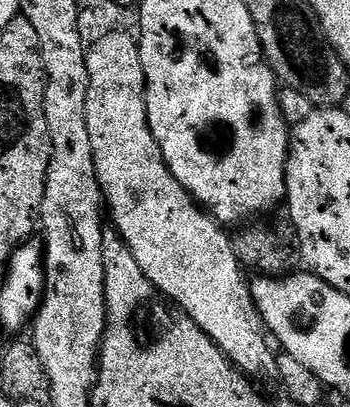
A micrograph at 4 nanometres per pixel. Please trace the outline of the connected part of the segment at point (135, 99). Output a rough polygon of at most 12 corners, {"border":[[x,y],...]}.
{"border":[[137,38],[87,46],[111,228],[241,373],[277,354],[232,237],[148,130]]}

